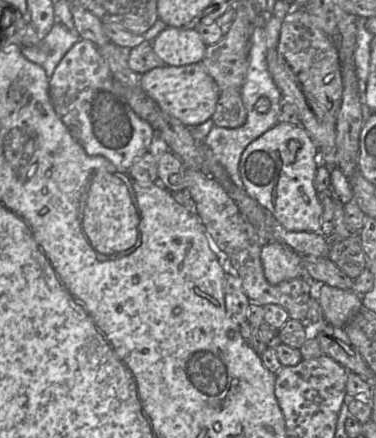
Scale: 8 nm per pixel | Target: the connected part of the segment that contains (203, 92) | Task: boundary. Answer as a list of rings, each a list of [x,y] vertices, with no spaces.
[[[202,61],[184,66],[164,65],[154,68],[140,76],[140,86],[164,113],[178,119],[188,128],[195,128],[211,119],[221,93]]]

